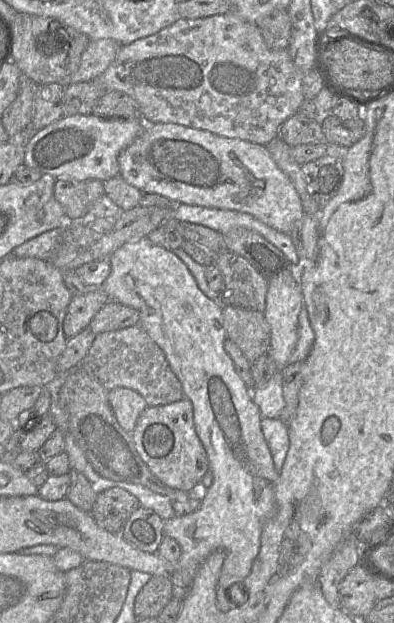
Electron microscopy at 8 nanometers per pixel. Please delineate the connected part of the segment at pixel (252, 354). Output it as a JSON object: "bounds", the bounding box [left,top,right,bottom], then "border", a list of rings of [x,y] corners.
{"bounds":[222,305,271,363],"border":[[[223,305],[222,312],[227,338],[240,348],[250,363],[268,354],[271,332],[262,312],[230,305]]]}

